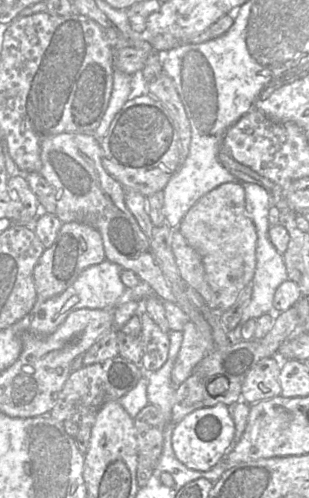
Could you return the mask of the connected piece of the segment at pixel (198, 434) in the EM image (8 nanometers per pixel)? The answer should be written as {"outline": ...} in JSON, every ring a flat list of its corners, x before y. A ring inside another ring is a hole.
{"outline":[[217,404,197,409,185,416,174,426,171,443,176,458,186,467,195,471,208,471,224,459,232,446,234,434,230,407]]}

